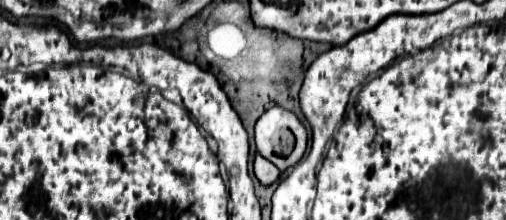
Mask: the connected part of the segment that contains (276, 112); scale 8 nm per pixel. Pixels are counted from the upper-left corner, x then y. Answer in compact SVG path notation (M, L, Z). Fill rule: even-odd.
M274 105L270 107L258 121L256 121L256 147L258 151L268 159L272 161L280 171L288 169L290 165L298 163L300 157L304 155L307 148L308 132L306 127L302 125L302 121L296 117L296 113L280 107L280 105ZM276 129L290 129L296 137L296 147L294 151L288 155L288 157L278 157L274 155L268 147L270 147L270 137L274 135Z

